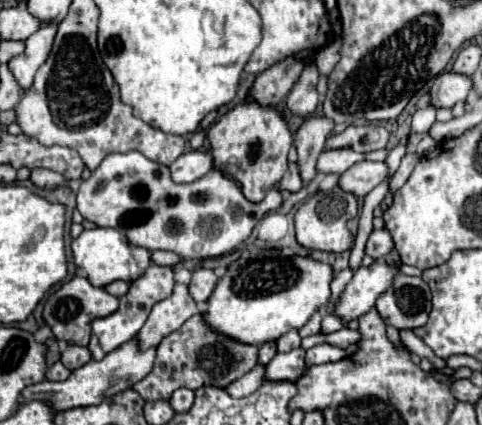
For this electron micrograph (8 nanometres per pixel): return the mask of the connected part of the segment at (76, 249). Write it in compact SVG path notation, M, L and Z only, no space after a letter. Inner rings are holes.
M96 227L96 229L90 229L90 231L82 231L82 235L72 241L72 253L74 253L76 265L86 271L88 281L94 287L104 287L104 285L114 283L114 281L132 283L132 281L140 279L146 273L146 269L152 265L148 249L130 245L128 237L122 231L106 229L106 227Z

